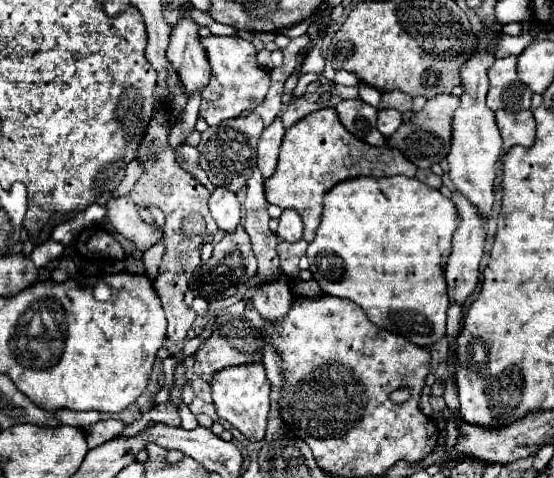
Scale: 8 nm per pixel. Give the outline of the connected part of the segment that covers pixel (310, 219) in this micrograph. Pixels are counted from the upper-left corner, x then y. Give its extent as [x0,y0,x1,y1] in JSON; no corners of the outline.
[265,107,417,243]

